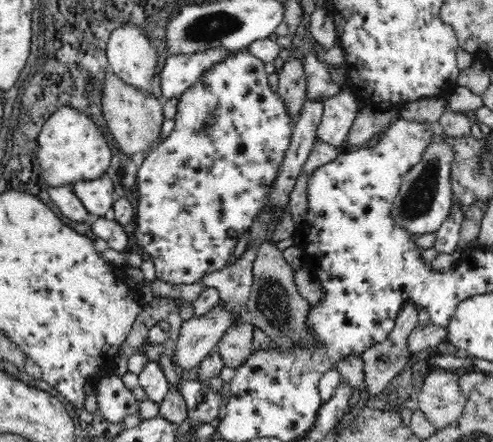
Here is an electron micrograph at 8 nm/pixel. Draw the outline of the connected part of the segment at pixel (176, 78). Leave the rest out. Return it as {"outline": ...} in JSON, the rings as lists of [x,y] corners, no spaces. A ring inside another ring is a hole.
{"outline":[[[215,47],[191,55],[171,55],[159,73],[159,85],[163,95],[161,101],[169,101],[173,97],[179,99],[191,85],[195,85],[203,77],[205,71],[231,55],[235,55],[235,51],[229,51],[225,47]]]}

